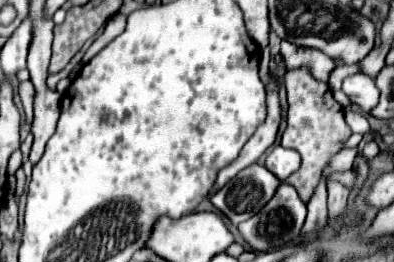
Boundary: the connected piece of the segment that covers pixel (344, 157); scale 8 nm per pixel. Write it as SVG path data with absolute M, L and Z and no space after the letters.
M345 148L345 150L341 150L337 156L333 156L333 162L329 164L331 172L333 172L333 170L349 170L349 168L353 166L353 160L355 160L357 152L359 152L357 148Z

